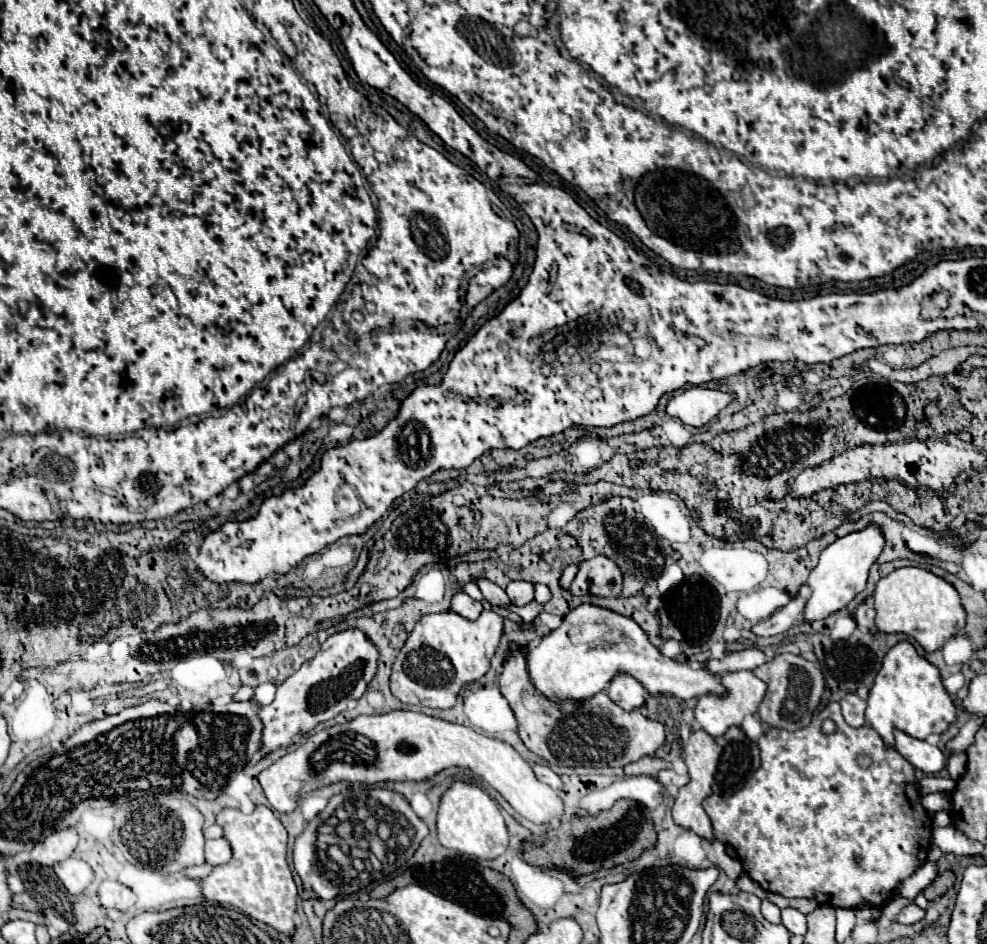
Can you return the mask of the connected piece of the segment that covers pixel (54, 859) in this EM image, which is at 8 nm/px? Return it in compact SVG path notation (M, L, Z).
M74 829L56 831L50 837L46 837L42 843L36 843L36 847L30 851L30 857L38 865L52 867L54 863L66 861L70 853L76 849L76 843L78 835L74 833Z

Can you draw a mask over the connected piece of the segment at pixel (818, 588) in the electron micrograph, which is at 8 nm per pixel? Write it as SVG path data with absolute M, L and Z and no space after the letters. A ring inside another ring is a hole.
M868 525L864 531L850 533L828 545L820 555L818 565L812 569L808 577L810 599L806 601L804 607L804 621L812 623L816 619L826 619L830 613L844 609L858 593L862 593L866 587L868 571L882 553L882 549L884 549L884 537L876 525Z

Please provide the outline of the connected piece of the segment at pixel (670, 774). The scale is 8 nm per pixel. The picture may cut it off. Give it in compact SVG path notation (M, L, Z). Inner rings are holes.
M668 769L668 771L660 771L658 773L658 781L662 783L662 785L676 785L676 787L684 787L686 783L688 783L688 775L684 775L684 777L680 777L676 771L672 771L672 769Z

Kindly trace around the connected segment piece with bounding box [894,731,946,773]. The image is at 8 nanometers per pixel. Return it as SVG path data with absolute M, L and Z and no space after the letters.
M898 731L894 739L896 739L896 751L916 769L924 773L940 773L942 769L946 769L946 755L928 741L910 739L910 735L902 735L902 731Z

